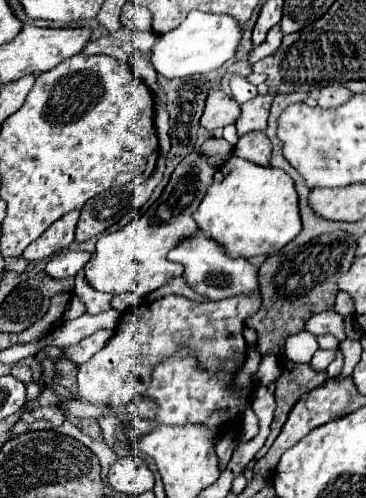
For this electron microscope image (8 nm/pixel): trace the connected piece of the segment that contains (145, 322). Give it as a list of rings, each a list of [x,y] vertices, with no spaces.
[[[255,290],[251,294],[241,294],[219,302],[191,302],[183,296],[165,296],[157,302],[129,308],[125,314],[121,314],[119,326],[115,328],[115,334],[107,342],[107,346],[99,350],[87,364],[79,366],[77,372],[79,396],[91,404],[101,404],[101,406],[125,406],[133,398],[139,400],[139,396],[145,392],[145,386],[151,382],[151,372],[155,364],[165,360],[165,356],[171,356],[183,342],[187,342],[189,348],[199,356],[201,364],[209,366],[211,370],[227,370],[227,372],[239,370],[241,364],[245,362],[245,350],[247,350],[247,344],[241,334],[243,322],[247,316],[255,314],[259,306],[261,306],[261,296]]]

